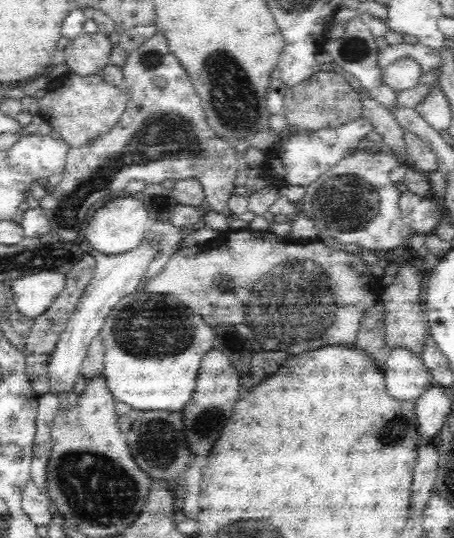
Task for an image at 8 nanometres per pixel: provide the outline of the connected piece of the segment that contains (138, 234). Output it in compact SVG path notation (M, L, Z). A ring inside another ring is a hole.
M122 195L107 201L98 208L92 217L86 220L83 227L82 239L84 245L96 249L106 255L119 255L138 249L144 242L147 230L152 221L144 203L140 199L134 199L130 195Z

